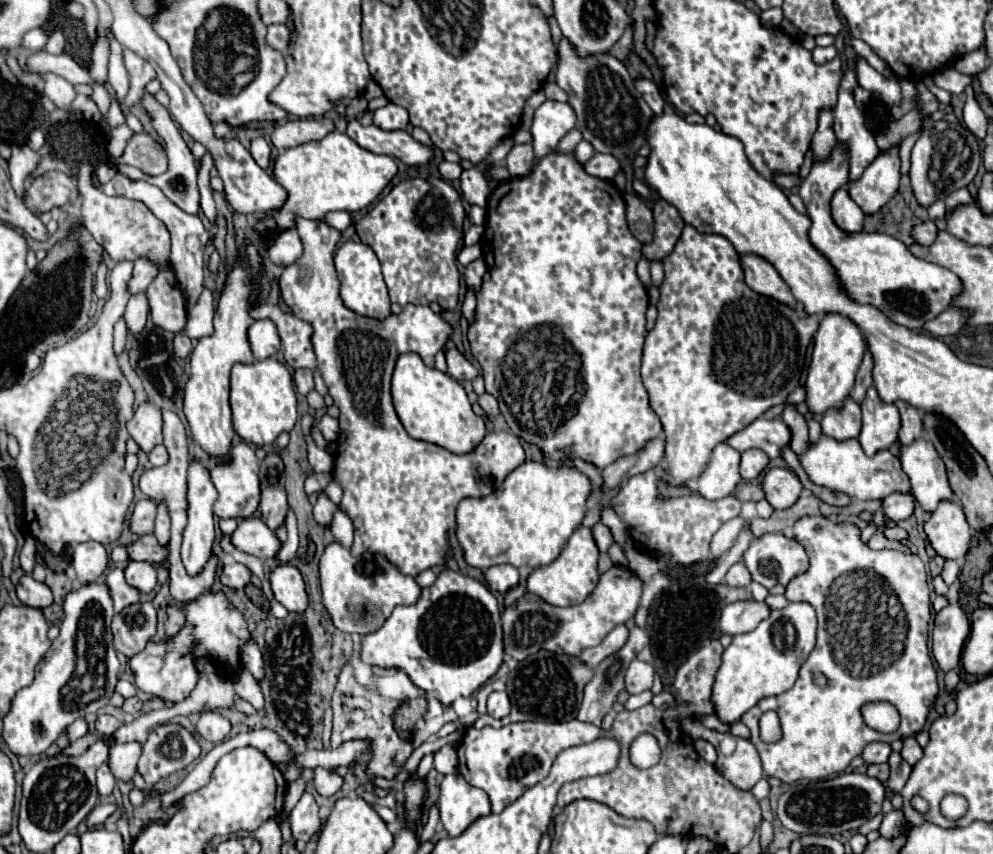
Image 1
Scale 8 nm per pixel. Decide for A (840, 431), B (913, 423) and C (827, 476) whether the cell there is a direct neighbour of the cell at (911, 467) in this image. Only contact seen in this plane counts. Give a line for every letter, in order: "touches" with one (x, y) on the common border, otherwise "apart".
A: apart
B: touches (912, 441)
C: touches (905, 473)

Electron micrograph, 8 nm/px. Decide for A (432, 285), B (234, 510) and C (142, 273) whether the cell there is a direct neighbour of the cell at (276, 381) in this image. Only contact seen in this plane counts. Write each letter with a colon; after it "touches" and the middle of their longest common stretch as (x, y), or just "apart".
A: apart
B: touches (247, 442)
C: apart

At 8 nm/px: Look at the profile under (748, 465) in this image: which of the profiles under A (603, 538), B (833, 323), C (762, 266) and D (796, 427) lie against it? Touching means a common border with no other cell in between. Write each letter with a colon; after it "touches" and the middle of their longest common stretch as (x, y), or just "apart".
A: apart
B: apart
C: apart
D: apart

